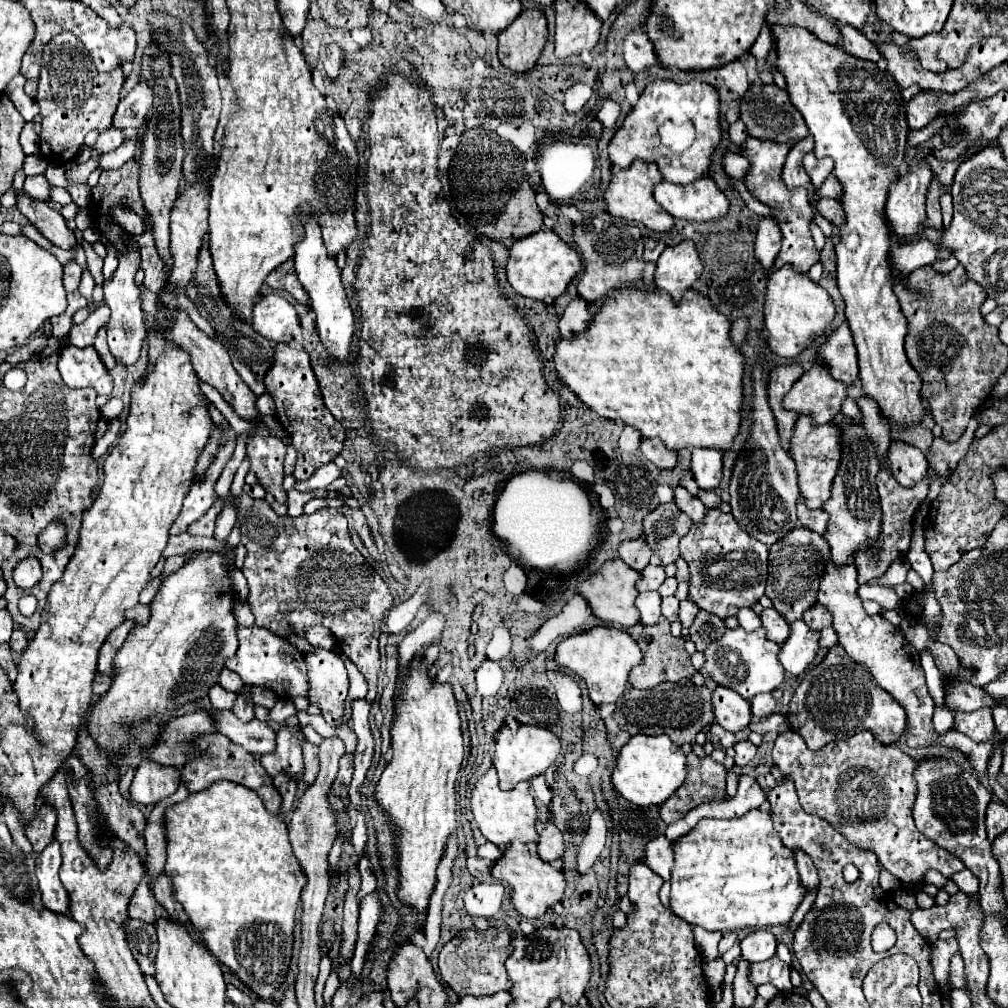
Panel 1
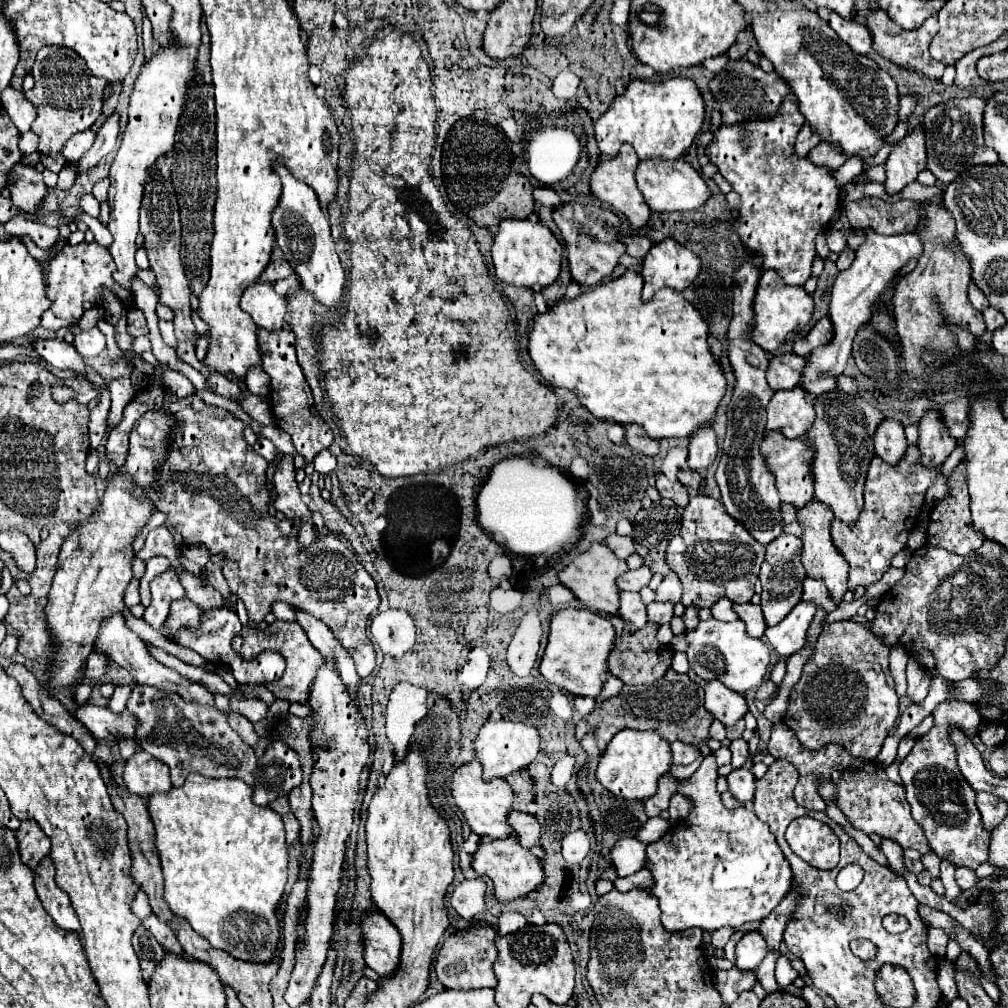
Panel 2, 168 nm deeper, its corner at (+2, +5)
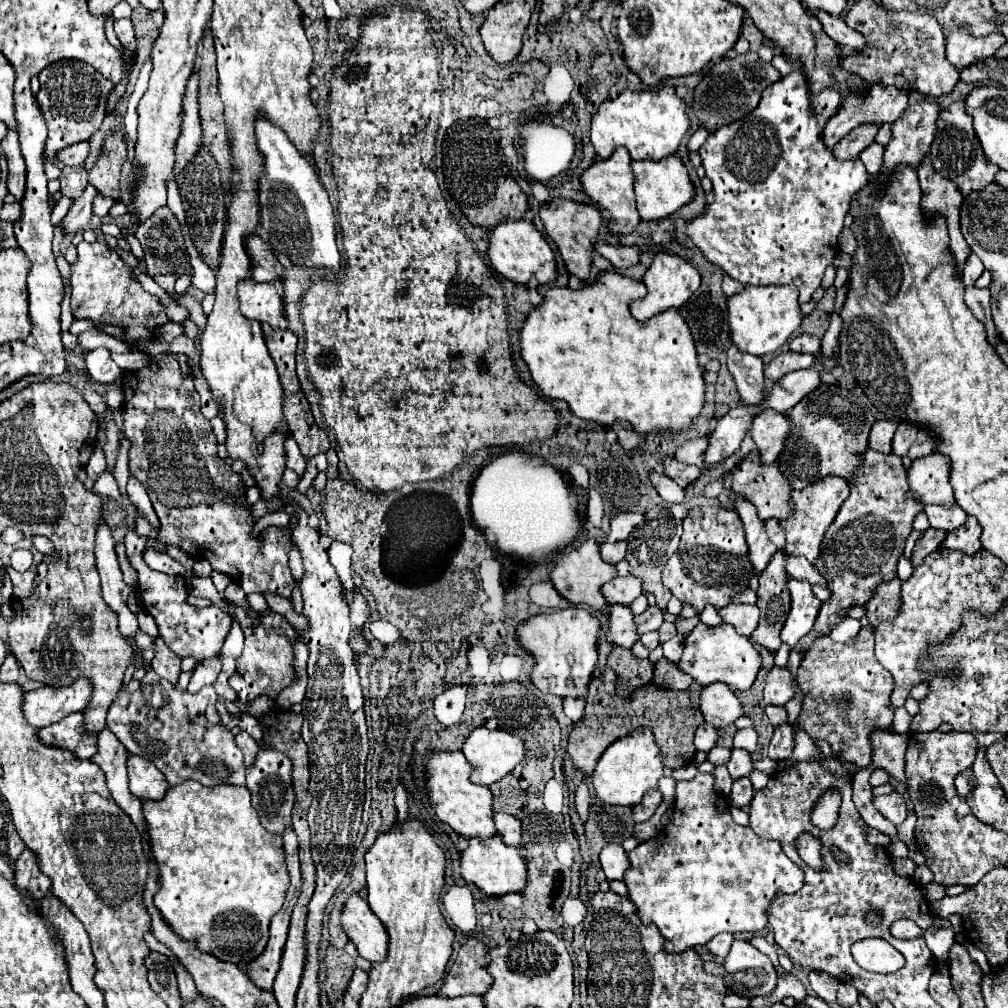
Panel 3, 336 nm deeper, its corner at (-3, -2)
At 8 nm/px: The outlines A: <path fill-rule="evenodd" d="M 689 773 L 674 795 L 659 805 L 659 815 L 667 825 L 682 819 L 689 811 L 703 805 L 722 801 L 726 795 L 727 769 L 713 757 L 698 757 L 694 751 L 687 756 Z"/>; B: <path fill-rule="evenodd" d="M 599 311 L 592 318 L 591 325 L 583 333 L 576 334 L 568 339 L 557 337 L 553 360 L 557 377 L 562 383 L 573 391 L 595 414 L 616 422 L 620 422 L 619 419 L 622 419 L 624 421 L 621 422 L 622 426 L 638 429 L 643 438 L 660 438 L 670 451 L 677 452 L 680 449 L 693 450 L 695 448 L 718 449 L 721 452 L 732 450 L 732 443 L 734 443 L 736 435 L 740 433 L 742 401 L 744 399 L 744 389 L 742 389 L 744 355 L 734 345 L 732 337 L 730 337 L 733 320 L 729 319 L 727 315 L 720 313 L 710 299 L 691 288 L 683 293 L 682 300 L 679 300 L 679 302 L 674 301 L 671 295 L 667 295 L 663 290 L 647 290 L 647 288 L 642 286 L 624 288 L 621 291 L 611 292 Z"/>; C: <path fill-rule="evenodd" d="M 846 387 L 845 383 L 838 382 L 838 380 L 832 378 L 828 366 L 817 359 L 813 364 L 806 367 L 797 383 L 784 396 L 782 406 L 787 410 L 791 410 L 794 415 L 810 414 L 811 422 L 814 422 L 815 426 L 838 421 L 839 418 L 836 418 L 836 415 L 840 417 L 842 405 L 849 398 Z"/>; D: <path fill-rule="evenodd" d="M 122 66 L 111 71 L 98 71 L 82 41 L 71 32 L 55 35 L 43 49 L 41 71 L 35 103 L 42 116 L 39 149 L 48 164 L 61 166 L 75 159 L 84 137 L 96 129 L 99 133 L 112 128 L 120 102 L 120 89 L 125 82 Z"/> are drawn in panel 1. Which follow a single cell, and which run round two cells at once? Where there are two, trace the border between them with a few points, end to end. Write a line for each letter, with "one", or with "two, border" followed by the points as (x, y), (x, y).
A: one
B: one
C: one
D: one

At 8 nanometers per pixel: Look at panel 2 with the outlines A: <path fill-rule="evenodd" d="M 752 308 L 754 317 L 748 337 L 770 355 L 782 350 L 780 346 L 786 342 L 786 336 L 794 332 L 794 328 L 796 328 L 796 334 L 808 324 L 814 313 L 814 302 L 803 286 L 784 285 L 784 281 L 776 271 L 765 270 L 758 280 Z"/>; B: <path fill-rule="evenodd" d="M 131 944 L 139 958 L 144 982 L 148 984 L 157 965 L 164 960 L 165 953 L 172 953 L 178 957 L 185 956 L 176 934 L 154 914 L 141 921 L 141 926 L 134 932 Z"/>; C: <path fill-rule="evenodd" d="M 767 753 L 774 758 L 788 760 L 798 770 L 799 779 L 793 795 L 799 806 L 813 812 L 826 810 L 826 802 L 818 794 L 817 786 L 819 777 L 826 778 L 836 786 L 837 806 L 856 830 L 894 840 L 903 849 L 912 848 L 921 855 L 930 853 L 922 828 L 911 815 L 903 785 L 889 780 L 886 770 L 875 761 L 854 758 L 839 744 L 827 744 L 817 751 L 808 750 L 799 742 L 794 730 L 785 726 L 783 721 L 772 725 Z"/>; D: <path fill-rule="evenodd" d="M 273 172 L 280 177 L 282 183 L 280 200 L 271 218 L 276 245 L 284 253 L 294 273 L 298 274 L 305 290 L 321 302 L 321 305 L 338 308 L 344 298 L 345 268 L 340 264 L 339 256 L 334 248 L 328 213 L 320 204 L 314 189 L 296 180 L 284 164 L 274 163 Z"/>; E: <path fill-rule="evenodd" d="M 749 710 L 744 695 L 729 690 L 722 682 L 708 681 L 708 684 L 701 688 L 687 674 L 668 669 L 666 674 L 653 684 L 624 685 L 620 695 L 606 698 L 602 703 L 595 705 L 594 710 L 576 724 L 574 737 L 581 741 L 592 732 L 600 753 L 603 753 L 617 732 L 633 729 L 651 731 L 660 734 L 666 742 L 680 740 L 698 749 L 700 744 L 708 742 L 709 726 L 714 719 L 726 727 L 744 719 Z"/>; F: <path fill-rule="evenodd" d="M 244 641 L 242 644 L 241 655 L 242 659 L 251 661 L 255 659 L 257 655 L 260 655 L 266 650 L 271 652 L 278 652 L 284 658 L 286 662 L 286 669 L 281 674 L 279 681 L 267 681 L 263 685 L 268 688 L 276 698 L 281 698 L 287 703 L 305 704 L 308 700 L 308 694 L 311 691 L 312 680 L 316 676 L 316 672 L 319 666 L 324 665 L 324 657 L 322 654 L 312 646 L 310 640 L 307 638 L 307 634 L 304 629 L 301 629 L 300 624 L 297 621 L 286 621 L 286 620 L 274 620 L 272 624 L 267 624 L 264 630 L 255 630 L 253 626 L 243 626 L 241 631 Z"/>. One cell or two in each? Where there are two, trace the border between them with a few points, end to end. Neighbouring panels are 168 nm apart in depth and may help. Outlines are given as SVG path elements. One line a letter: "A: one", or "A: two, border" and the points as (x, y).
A: one
B: two, border (141, 925), (154, 938), (165, 952)
C: one
D: one
E: two, border (703, 688), (703, 705), (714, 718)
F: one

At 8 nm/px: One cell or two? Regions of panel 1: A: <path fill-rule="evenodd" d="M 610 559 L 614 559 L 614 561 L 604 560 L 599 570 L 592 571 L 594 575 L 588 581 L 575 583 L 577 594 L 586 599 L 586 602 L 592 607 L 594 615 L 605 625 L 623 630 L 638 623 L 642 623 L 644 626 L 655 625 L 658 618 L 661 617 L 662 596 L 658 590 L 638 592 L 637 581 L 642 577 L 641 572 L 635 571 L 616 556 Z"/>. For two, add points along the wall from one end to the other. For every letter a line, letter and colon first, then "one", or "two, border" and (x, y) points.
A: two, border (639, 592), (634, 600), (634, 605), (641, 622)

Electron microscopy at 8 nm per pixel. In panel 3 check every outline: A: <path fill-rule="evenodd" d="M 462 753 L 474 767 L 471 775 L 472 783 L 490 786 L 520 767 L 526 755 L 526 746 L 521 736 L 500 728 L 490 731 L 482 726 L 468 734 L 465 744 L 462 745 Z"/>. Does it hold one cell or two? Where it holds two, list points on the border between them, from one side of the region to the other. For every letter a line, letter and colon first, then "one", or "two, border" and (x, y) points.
A: one

